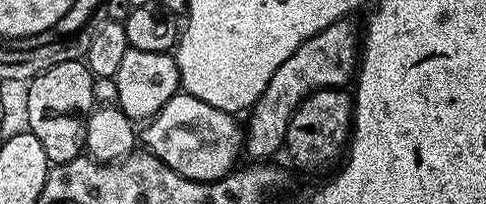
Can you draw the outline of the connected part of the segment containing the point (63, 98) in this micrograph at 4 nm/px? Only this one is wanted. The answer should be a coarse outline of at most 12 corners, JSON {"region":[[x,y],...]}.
{"region":[[81,59],[28,82],[27,129],[47,159],[82,156],[95,109]]}

